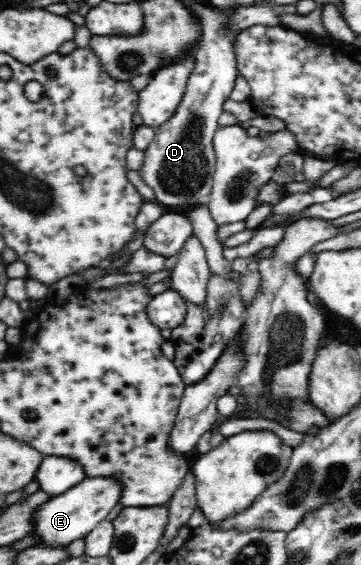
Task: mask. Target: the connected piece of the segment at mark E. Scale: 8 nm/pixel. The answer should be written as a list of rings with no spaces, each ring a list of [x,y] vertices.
[[[85,478],[81,483],[52,497],[33,511],[33,529],[27,536],[35,538],[33,546],[47,548],[67,547],[77,539],[83,539],[95,526],[105,520],[111,509],[120,501],[121,486],[115,478]]]

